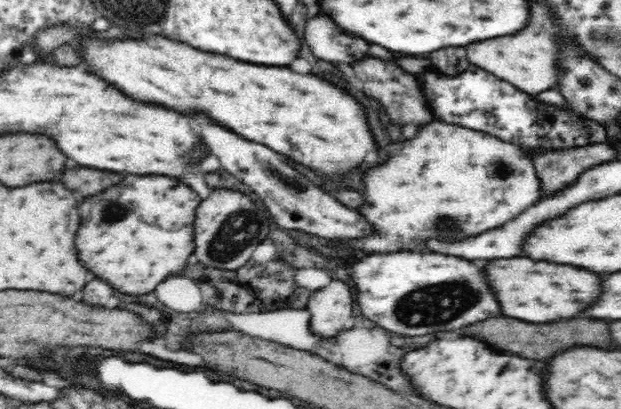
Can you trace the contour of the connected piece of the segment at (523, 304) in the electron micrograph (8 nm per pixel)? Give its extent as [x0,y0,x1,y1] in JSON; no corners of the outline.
[477,257,599,323]

